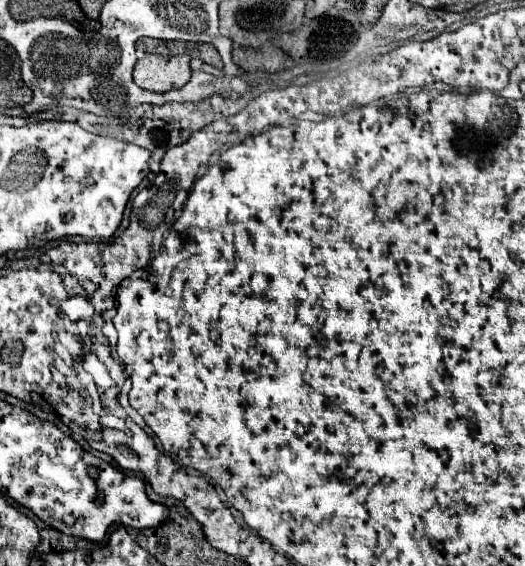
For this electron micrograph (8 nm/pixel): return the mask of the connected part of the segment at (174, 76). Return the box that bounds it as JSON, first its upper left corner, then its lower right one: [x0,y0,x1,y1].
[133,53,191,93]

